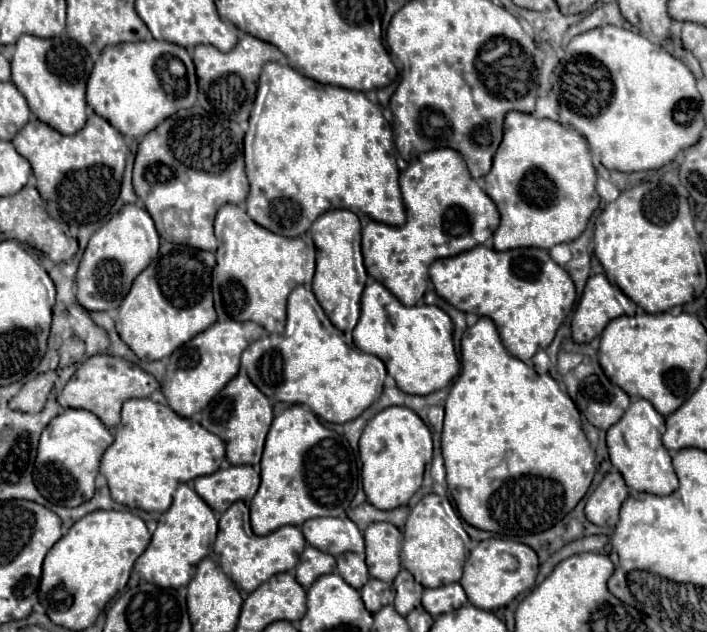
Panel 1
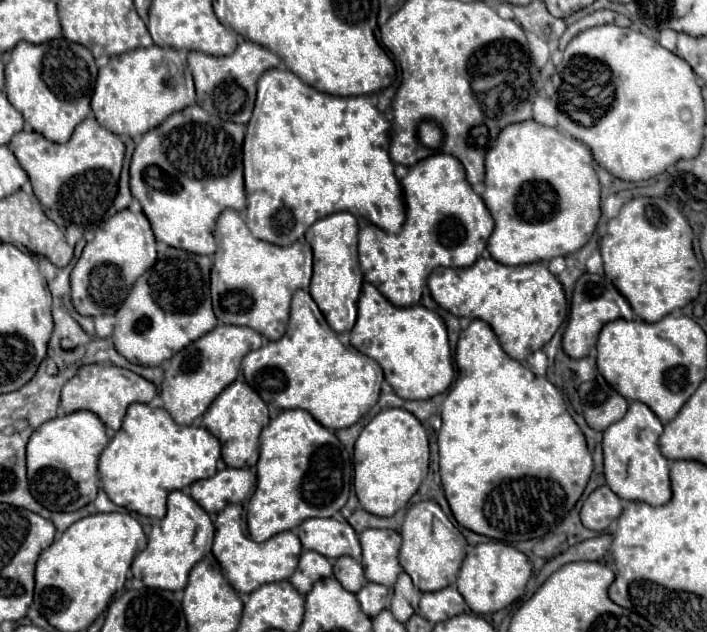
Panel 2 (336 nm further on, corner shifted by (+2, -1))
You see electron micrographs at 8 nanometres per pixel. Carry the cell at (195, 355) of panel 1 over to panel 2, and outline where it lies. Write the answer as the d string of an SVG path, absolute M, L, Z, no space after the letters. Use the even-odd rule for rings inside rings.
M218 325L192 345L184 347L180 353L164 363L164 383L160 393L164 399L164 409L178 425L190 425L210 407L214 397L236 379L242 357L250 349L258 349L260 345L262 335L250 327Z

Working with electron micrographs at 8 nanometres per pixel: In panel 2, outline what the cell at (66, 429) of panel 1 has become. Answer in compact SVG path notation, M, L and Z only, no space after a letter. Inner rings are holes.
M76 411L42 423L26 447L32 497L50 511L78 511L94 501L98 493L98 457L106 443L106 427L92 411Z

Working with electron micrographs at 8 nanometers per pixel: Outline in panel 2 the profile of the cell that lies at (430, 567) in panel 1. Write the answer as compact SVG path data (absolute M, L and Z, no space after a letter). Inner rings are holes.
M420 501L412 505L406 513L400 535L400 565L420 591L436 591L456 583L456 573L466 555L466 539L436 501Z

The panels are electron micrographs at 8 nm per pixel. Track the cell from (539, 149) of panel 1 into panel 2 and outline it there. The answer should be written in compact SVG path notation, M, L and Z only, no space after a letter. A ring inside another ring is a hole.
M534 119L516 123L516 125L508 125L508 127L504 127L500 131L500 135L490 145L485 155L484 183L486 183L486 191L484 191L482 199L484 199L486 207L490 209L490 213L494 217L494 223L496 223L494 233L488 239L488 251L490 251L494 261L500 261L504 265L524 265L524 263L534 263L534 261L550 261L550 259L560 257L560 255L576 253L580 247L584 247L588 243L588 239L592 237L592 233L594 233L594 229L598 225L598 219L600 219L600 183L598 183L598 175L596 175L596 171L592 167L590 149L582 141L560 133L558 129L540 125Z

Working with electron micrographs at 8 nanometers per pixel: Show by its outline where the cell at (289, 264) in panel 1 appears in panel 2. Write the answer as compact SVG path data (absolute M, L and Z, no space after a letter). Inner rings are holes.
M226 209L218 221L213 232L216 239L216 253L214 253L214 267L212 267L212 279L210 279L210 293L212 293L212 305L218 321L226 325L246 325L262 333L268 341L276 341L284 335L288 325L288 313L290 313L290 299L294 291L307 289L313 274L313 252L310 245L295 242L290 247L272 245L268 241L252 237L250 229L246 227L244 219L238 211Z

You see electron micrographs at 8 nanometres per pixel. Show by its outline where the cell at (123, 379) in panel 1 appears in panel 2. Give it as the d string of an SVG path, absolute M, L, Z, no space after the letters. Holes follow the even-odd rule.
M84 365L80 371L64 385L62 389L62 409L64 413L74 413L80 409L88 409L96 413L106 427L118 431L122 425L122 417L130 403L150 403L156 395L156 385L138 373L116 367L116 365Z

